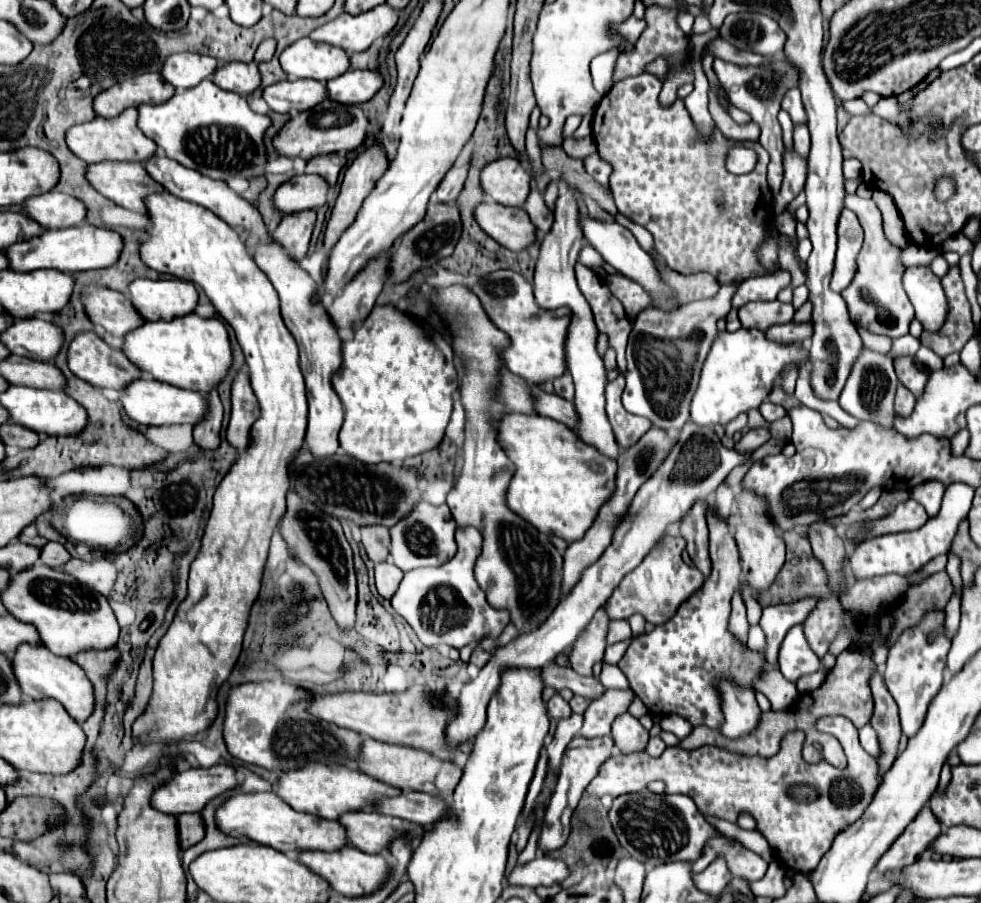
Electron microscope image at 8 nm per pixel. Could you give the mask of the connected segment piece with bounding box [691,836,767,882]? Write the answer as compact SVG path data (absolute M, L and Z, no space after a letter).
M713 836L705 844L701 856L691 864L691 870L701 872L717 858L723 858L727 862L727 868L733 876L741 876L749 882L763 878L763 874L767 872L767 862L759 854L727 836Z

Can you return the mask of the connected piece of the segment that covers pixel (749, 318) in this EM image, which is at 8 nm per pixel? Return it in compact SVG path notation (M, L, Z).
M751 302L739 308L739 320L743 328L765 330L773 324L787 324L793 320L793 304L773 302Z

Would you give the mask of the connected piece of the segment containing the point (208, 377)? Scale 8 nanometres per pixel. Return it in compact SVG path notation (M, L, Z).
M197 314L175 316L165 322L145 322L143 326L127 332L121 346L123 354L141 372L151 374L155 380L207 394L227 372L231 364L231 346L225 324L219 318L199 318Z

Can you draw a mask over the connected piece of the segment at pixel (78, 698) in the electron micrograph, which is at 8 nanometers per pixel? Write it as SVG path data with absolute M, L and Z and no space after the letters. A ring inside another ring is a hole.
M19 644L19 648L9 656L13 674L17 678L17 684L21 692L33 700L39 698L55 698L57 702L63 704L63 708L69 712L69 716L75 722L87 720L87 716L93 712L93 688L91 682L87 680L85 672L69 658L65 656L55 656L47 648L39 644Z

